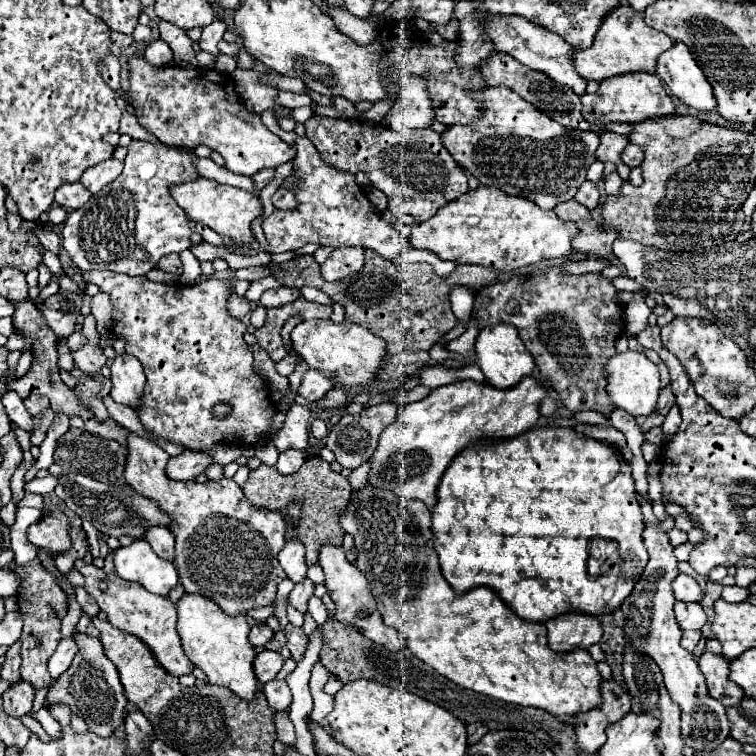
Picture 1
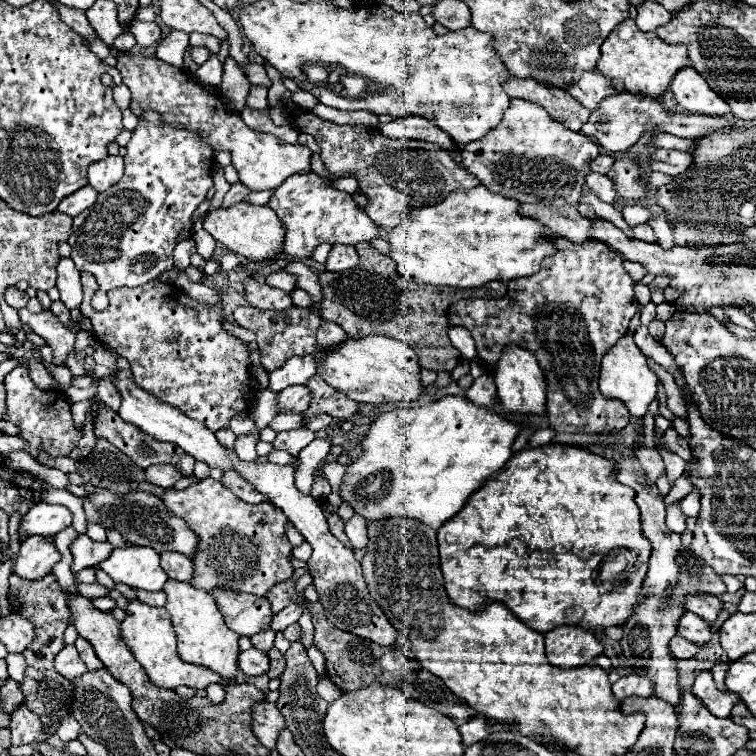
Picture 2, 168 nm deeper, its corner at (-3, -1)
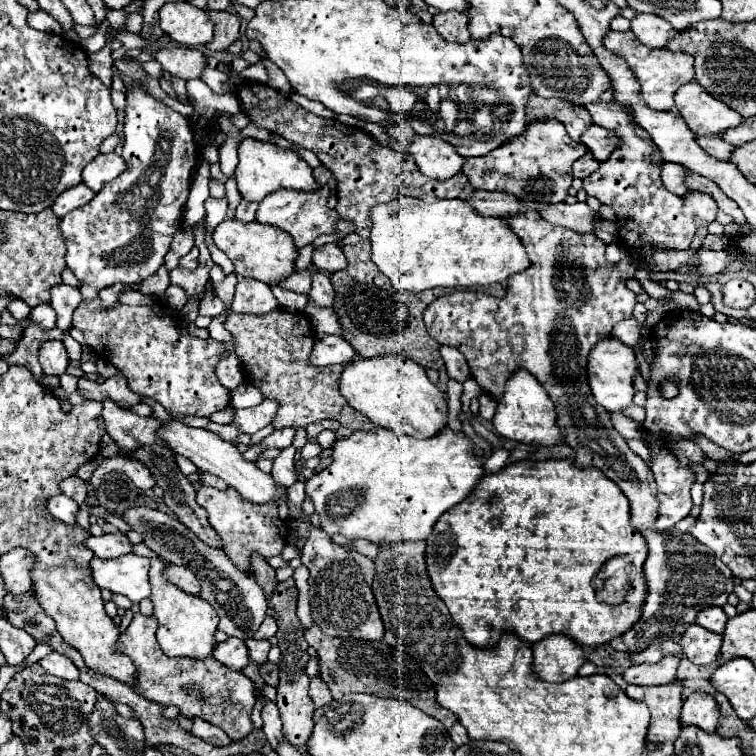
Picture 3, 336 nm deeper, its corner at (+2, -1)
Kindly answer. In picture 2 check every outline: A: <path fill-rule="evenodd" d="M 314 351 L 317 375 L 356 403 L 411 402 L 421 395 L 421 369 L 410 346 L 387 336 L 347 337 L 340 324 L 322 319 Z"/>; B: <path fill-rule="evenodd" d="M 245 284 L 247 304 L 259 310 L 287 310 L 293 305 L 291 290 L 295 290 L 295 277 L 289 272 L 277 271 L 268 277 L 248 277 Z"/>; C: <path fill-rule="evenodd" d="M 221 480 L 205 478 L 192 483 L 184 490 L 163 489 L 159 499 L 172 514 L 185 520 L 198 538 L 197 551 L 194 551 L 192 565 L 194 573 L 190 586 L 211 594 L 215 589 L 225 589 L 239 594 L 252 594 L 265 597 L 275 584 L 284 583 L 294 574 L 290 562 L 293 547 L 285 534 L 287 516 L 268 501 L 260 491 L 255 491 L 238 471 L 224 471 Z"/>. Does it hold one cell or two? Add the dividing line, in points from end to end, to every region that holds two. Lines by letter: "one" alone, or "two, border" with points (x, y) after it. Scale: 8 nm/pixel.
A: two, border (347, 339), (331, 347), (317, 349)
B: two, border (265, 278), (264, 281), (267, 284), (284, 289), (289, 293)
C: two, border (221, 480), (225, 487), (244, 501), (258, 503), (267, 500)

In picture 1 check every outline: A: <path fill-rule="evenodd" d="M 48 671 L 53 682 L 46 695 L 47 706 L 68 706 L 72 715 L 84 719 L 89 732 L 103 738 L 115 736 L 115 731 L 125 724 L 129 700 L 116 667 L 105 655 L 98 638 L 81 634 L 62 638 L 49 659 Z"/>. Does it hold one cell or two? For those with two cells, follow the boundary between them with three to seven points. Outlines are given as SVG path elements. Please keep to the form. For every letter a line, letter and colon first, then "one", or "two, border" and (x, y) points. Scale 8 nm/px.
A: two, border (74, 636), (77, 651), (72, 663), (53, 681)

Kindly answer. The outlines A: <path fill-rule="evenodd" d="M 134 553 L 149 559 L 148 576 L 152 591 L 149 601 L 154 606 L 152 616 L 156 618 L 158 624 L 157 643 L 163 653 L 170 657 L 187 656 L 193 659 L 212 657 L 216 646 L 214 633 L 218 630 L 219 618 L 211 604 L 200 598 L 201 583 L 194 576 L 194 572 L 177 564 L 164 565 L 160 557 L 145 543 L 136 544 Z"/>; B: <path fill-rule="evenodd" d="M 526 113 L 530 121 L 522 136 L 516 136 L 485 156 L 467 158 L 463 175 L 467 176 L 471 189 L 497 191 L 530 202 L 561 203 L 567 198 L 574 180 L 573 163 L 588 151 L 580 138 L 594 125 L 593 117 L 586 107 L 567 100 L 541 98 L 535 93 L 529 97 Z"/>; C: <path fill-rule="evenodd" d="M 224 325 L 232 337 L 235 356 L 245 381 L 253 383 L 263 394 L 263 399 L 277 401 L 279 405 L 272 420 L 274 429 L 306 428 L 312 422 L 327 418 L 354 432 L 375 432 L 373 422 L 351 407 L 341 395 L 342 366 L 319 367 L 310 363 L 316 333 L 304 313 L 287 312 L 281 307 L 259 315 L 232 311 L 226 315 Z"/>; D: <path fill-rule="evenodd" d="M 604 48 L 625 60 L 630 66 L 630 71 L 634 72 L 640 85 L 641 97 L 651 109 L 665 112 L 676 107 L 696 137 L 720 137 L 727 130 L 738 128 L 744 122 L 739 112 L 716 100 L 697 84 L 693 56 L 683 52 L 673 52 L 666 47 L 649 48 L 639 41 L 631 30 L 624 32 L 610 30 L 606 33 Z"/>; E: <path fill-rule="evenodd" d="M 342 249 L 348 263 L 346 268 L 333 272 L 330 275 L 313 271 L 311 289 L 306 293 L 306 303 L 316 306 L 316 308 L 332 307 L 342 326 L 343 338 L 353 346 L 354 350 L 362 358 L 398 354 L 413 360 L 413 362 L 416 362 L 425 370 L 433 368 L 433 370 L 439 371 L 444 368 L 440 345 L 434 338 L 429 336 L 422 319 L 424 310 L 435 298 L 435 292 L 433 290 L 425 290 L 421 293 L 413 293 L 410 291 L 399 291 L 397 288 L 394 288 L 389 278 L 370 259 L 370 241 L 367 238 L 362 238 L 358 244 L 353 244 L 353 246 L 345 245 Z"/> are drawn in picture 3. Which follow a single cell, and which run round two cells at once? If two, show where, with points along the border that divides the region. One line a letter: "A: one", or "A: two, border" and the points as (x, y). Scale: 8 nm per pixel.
A: two, border (166, 565), (163, 569), (163, 574), (170, 582), (183, 591), (199, 596)
B: two, border (530, 121), (556, 119), (573, 140), (579, 141)
C: one
D: two, border (694, 81), (683, 84), (674, 93), (675, 106)
E: two, border (330, 275), (329, 280), (335, 292), (332, 307)

